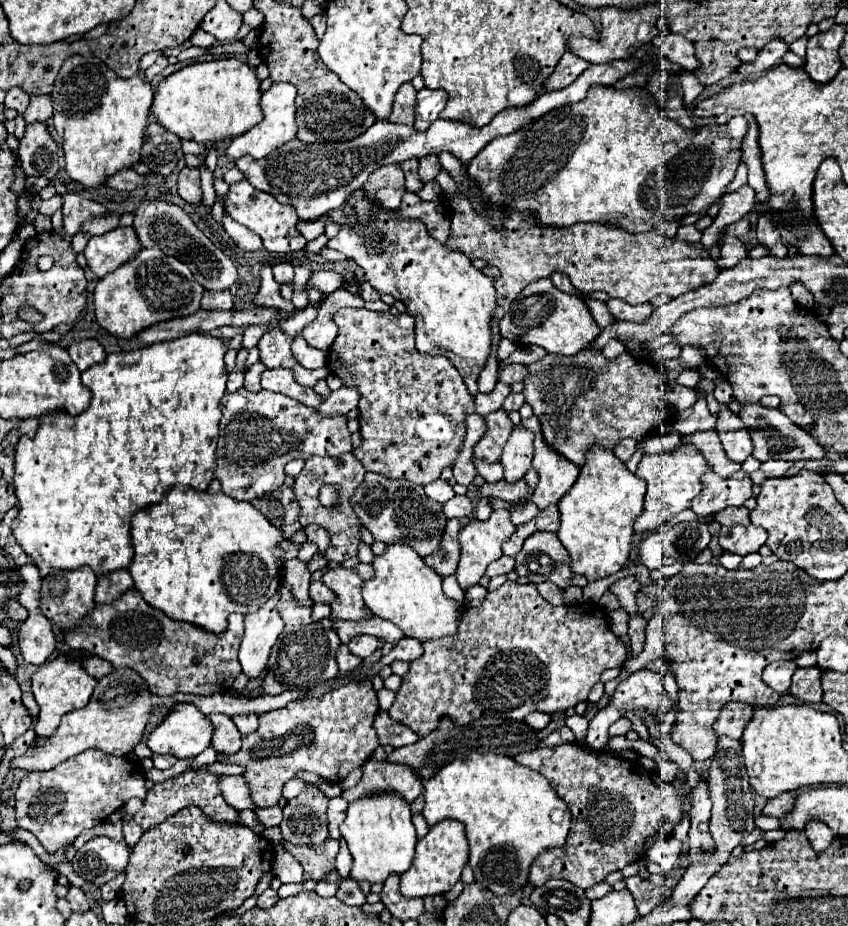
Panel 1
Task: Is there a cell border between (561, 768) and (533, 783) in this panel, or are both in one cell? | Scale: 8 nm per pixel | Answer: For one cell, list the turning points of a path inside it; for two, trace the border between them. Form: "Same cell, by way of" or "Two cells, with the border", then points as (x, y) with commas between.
Two cells, with the border (514, 757), (518, 764), (539, 772), (550, 782), (554, 792), (568, 805), (568, 810), (571, 814), (571, 825)

